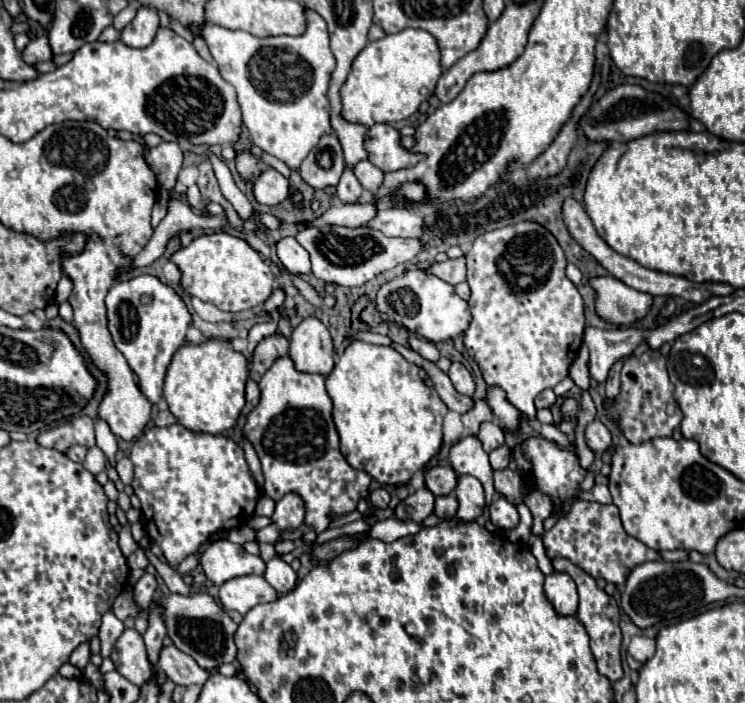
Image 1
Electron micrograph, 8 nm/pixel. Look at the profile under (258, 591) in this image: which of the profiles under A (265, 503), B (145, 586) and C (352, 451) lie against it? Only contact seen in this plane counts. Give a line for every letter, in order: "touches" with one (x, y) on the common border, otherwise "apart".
A: apart
B: apart
C: apart

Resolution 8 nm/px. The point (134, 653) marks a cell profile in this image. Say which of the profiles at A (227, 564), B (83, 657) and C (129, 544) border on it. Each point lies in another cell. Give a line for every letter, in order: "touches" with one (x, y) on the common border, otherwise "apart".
A: apart
B: apart
C: apart

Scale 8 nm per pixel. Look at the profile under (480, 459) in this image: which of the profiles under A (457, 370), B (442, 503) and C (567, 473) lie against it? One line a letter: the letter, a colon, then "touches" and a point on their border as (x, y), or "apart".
A: apart
B: apart
C: apart

